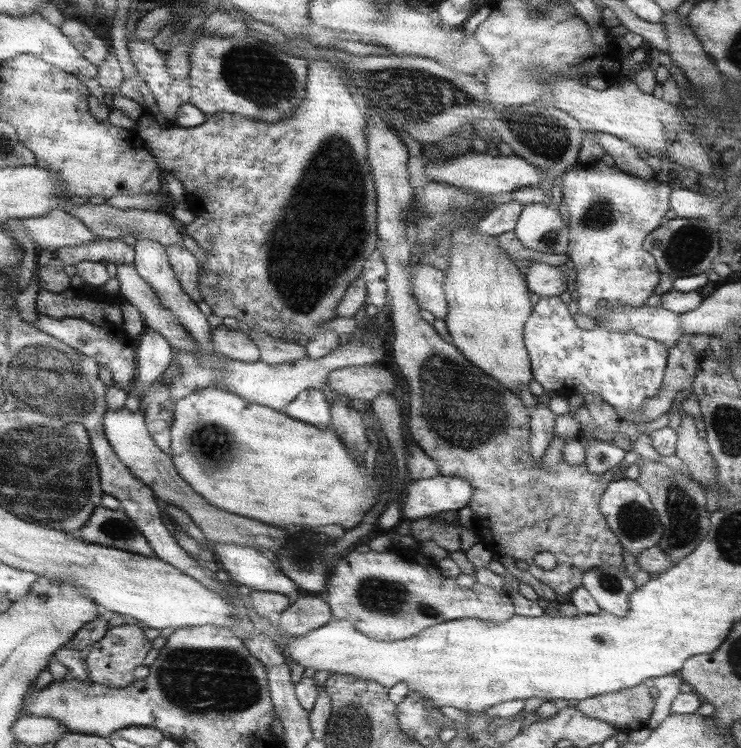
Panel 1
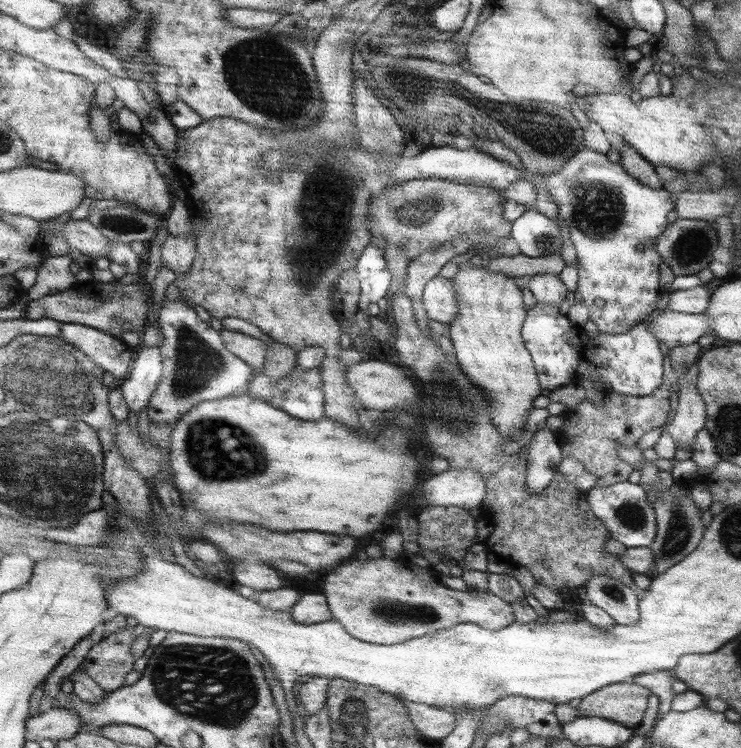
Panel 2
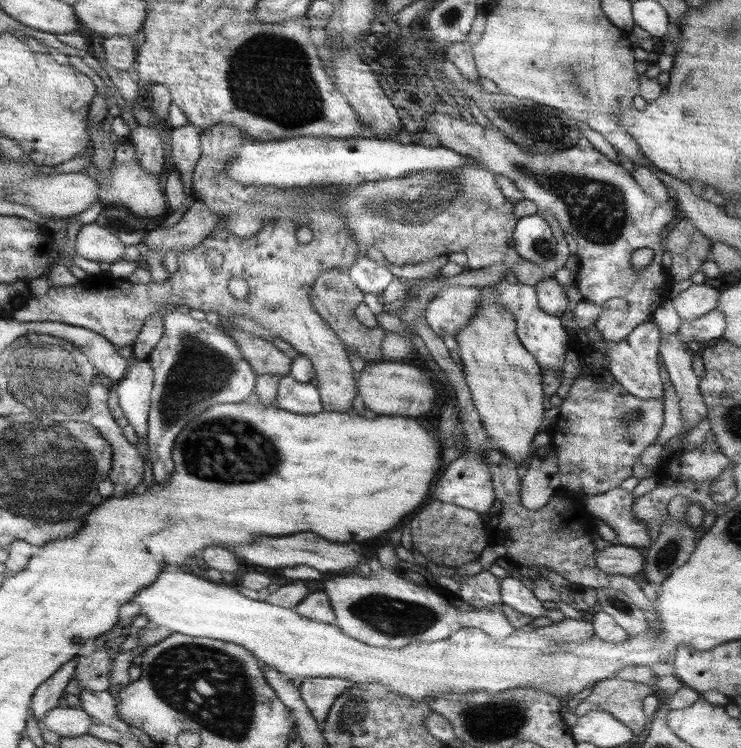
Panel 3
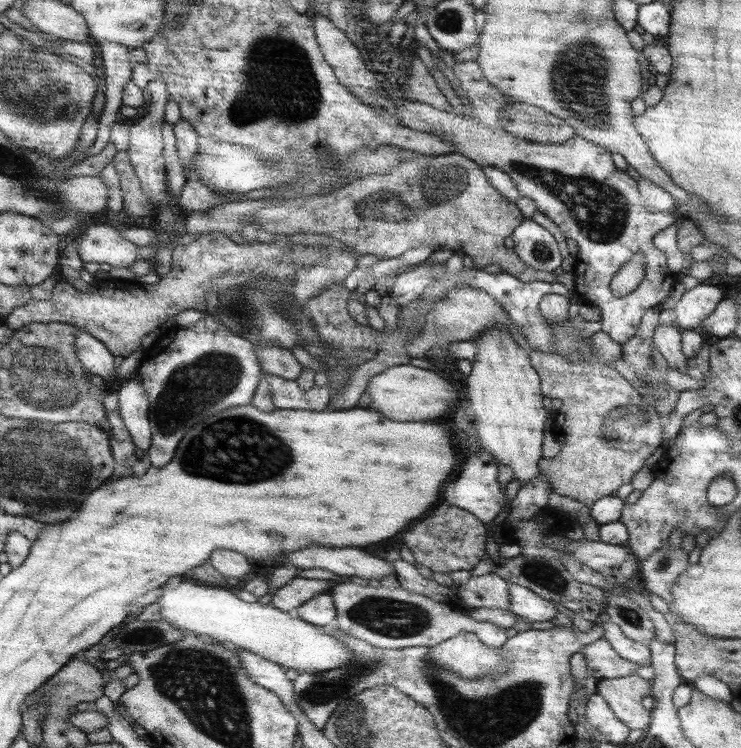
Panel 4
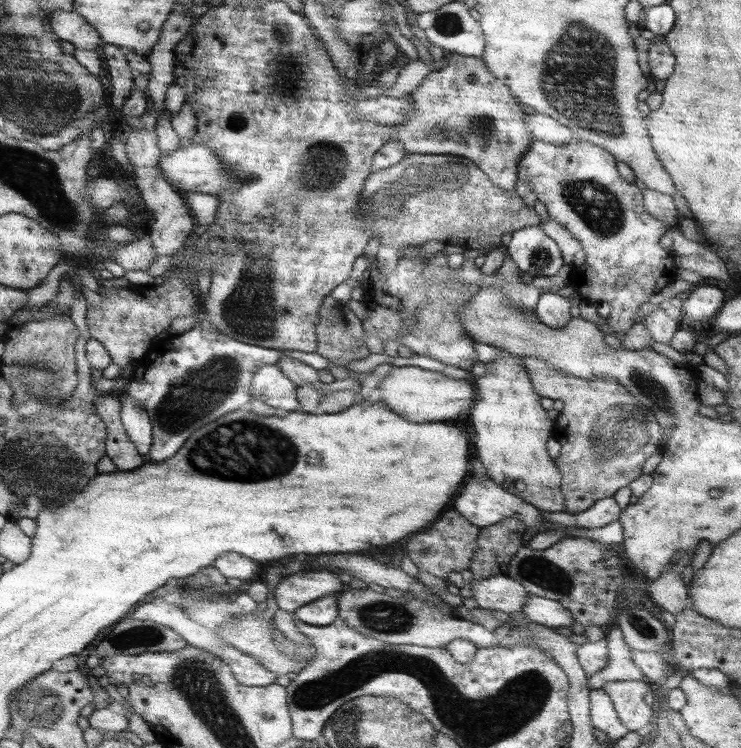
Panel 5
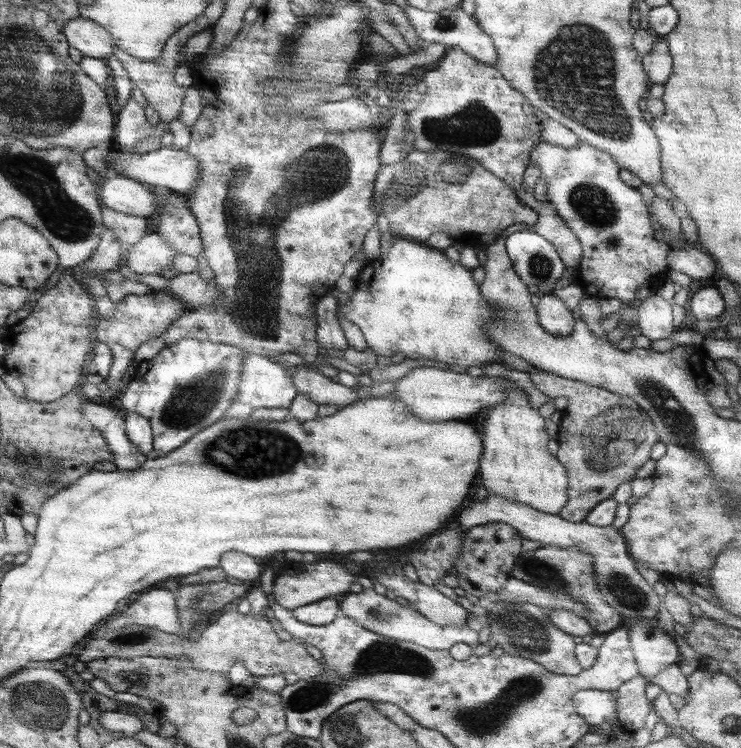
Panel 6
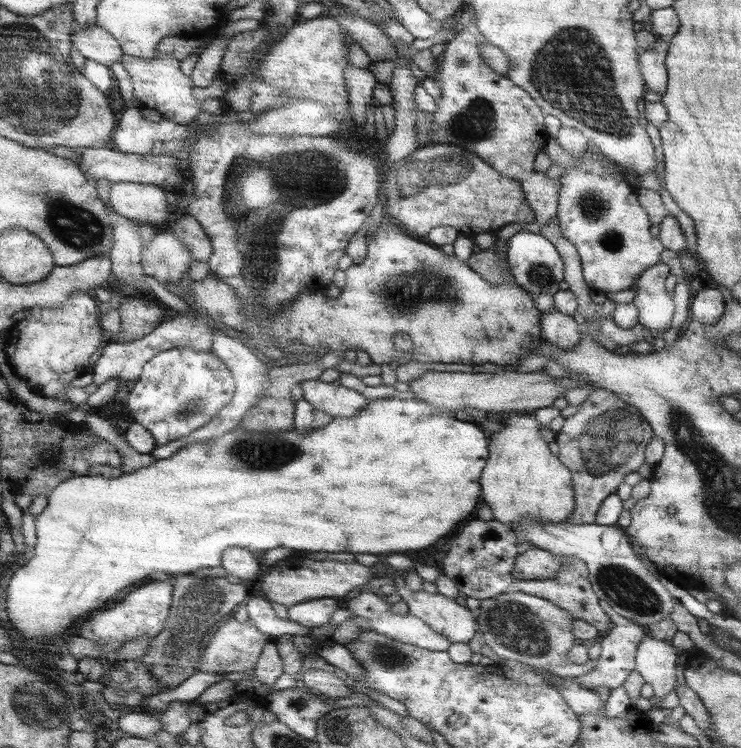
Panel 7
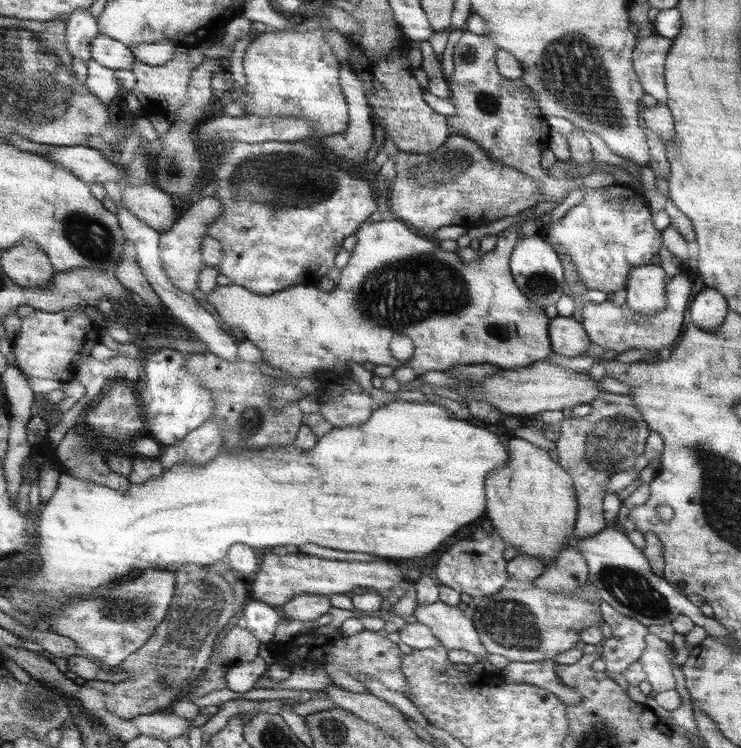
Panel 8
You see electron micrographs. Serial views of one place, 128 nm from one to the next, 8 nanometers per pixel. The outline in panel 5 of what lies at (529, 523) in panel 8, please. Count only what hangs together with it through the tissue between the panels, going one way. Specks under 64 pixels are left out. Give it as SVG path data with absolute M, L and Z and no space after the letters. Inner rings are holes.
M500 351L500 355L485 366L484 375L472 379L478 400L474 400L472 410L468 413L476 430L476 454L486 469L487 477L513 496L529 502L538 511L566 512L560 487L561 477L546 447L548 438L553 435L555 421L548 419L547 410L541 405L541 396L534 390L523 361L506 351Z

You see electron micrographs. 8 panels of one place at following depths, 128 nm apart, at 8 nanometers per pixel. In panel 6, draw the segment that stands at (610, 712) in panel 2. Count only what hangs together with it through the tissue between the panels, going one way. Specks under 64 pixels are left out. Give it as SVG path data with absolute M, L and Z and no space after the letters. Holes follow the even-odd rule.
M638 674L616 689L617 719L624 728L632 732L643 728L646 716L653 711L651 700L645 695L649 683L650 680Z

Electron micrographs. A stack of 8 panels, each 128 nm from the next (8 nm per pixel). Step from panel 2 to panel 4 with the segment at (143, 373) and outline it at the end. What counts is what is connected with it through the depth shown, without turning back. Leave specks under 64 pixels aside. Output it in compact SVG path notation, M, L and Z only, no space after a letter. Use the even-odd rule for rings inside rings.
M138 371L126 379L116 393L124 426L134 445L144 451L144 458L131 467L130 473L144 475L151 468L150 460L147 458L147 451L151 446L151 428L148 420L148 395L144 391Z

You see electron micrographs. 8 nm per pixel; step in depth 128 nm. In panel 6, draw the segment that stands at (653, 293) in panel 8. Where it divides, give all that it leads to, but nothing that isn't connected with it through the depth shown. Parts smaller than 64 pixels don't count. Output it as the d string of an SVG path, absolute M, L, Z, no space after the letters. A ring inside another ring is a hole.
M658 293L638 301L636 328L651 341L668 338L675 331L672 323L672 301L665 300Z

